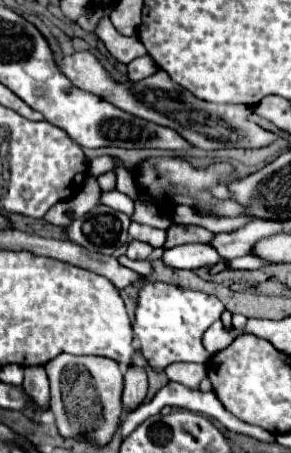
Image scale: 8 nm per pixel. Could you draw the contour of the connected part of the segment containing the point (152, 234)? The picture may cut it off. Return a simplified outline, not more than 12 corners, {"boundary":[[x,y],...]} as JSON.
{"boundary":[[137,221],[129,225],[129,237],[161,247],[165,231]]}

